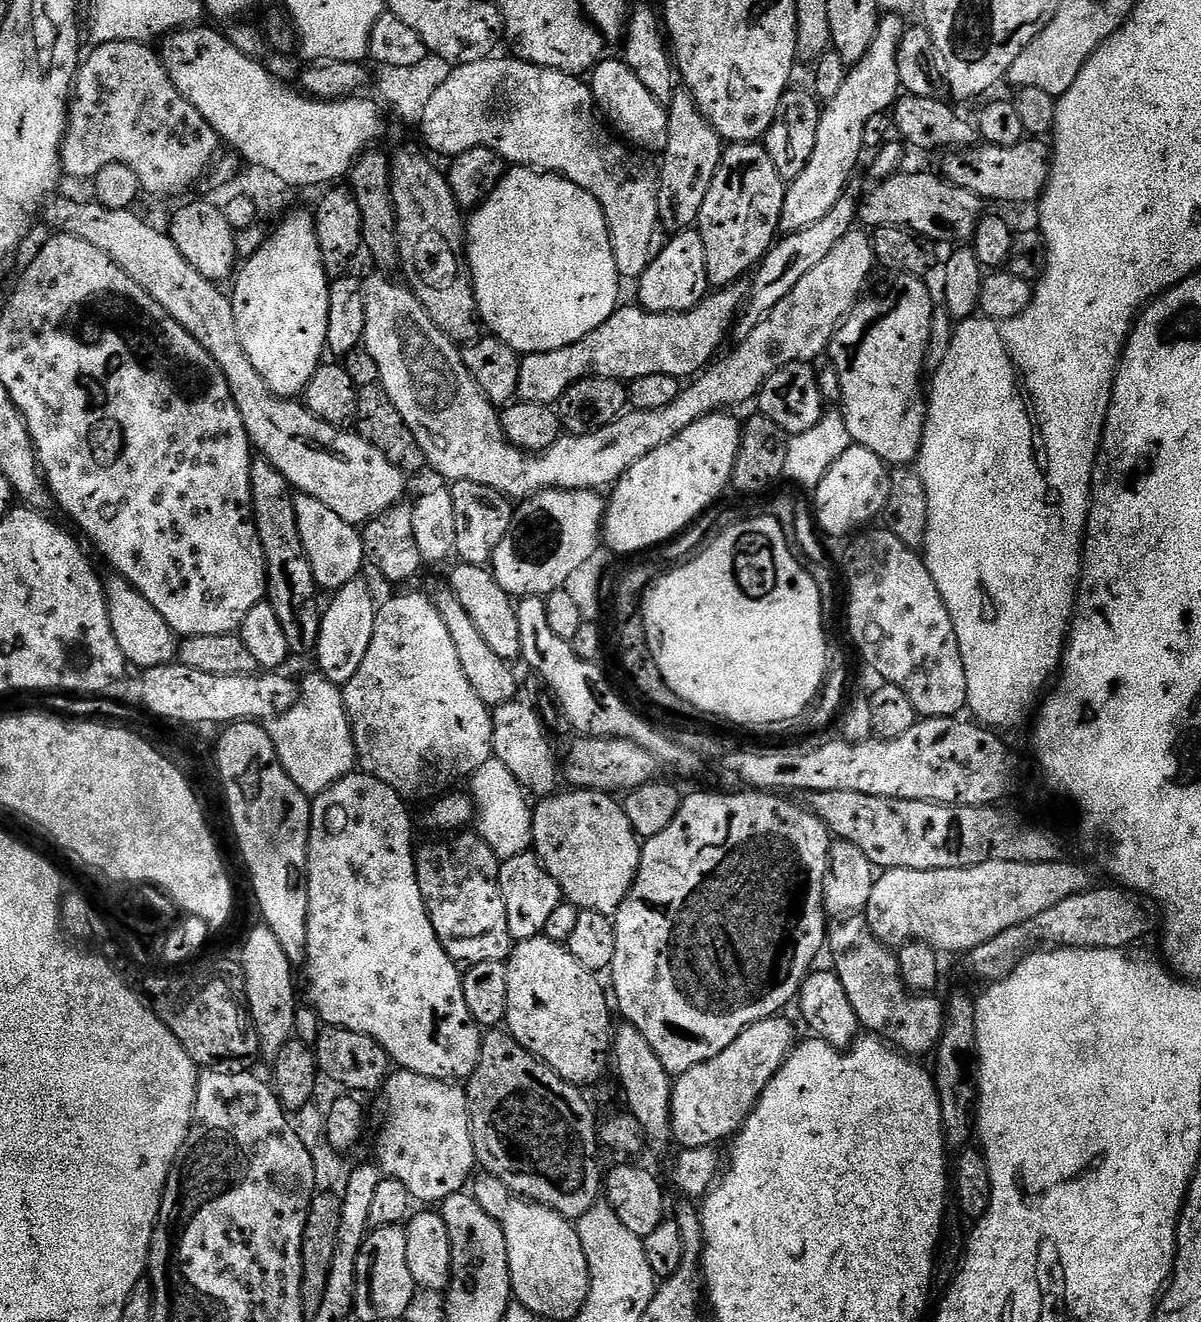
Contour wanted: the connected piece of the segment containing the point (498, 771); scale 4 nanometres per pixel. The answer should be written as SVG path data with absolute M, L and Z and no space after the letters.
M503 758L488 759L479 770L472 773L470 783L473 796L471 799L478 813L478 824L480 820L479 831L484 839L501 849L502 847L512 848L508 850L527 849L528 839L532 836L532 824L534 825L534 808L533 805L528 805L529 797L507 761Z

